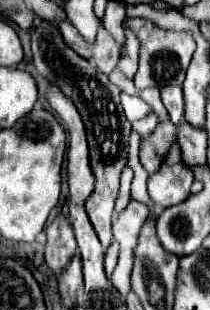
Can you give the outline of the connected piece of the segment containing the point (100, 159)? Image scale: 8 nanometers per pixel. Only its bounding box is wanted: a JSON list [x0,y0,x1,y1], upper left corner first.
[31,21,131,247]

